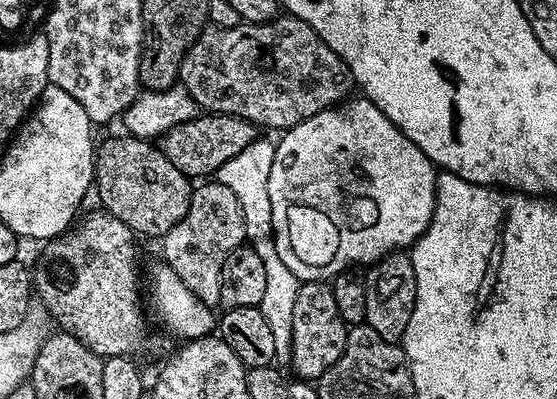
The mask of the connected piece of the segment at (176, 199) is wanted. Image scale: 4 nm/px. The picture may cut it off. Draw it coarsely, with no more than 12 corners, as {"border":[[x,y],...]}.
{"border":[[151,140],[95,149],[100,208],[142,238],[190,210],[192,180]]}

